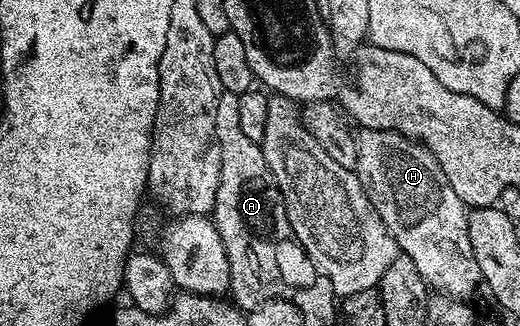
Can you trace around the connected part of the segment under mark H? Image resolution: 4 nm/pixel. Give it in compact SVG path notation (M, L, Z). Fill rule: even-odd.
M363 128L357 136L357 172L365 179L366 188L372 205L376 209L376 214L382 219L383 225L390 231L392 237L396 241L397 248L407 257L414 260L414 265L422 275L423 279L435 292L450 294L451 297L466 299L474 291L474 285L481 282L480 267L477 263L477 257L473 244L470 243L469 225L468 225L468 209L464 201L459 199L454 192L454 187L450 186L450 181L446 178L445 171L438 165L438 161L433 153L423 145L423 142L415 138L406 137L400 132L392 129L365 129Z

